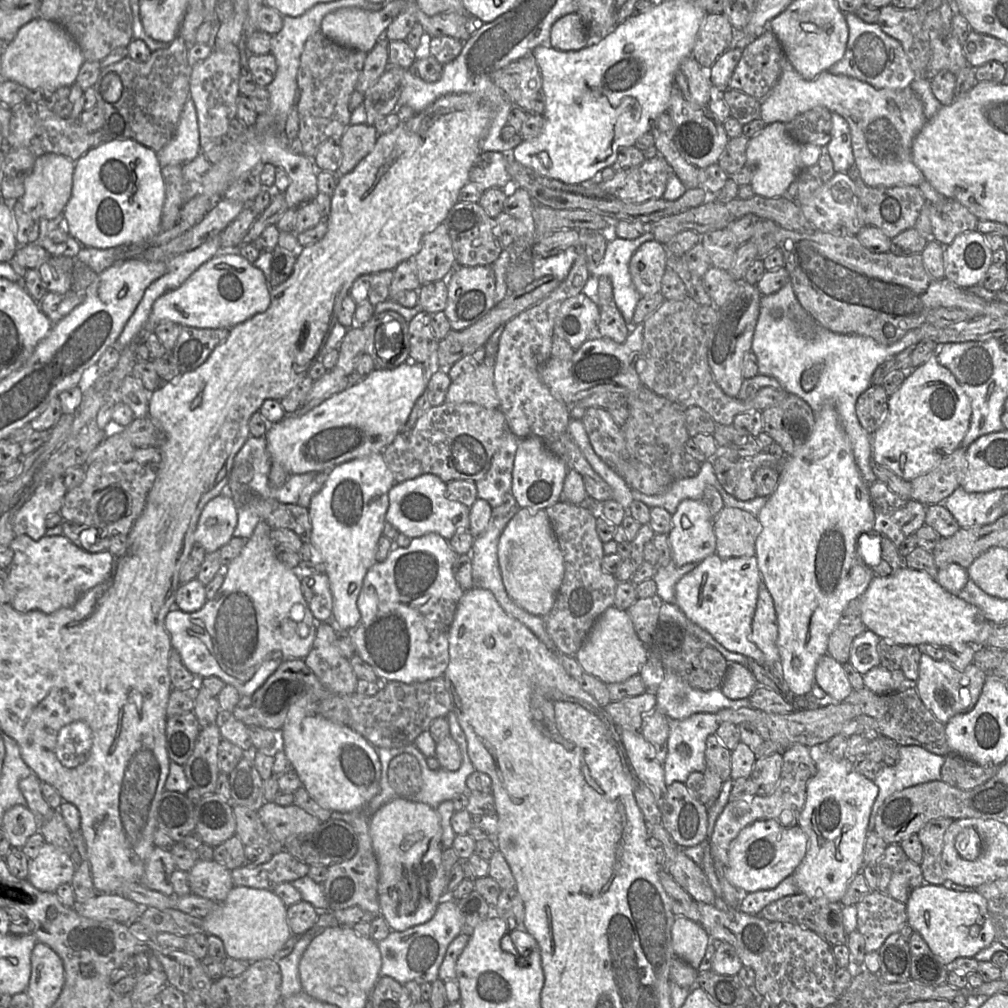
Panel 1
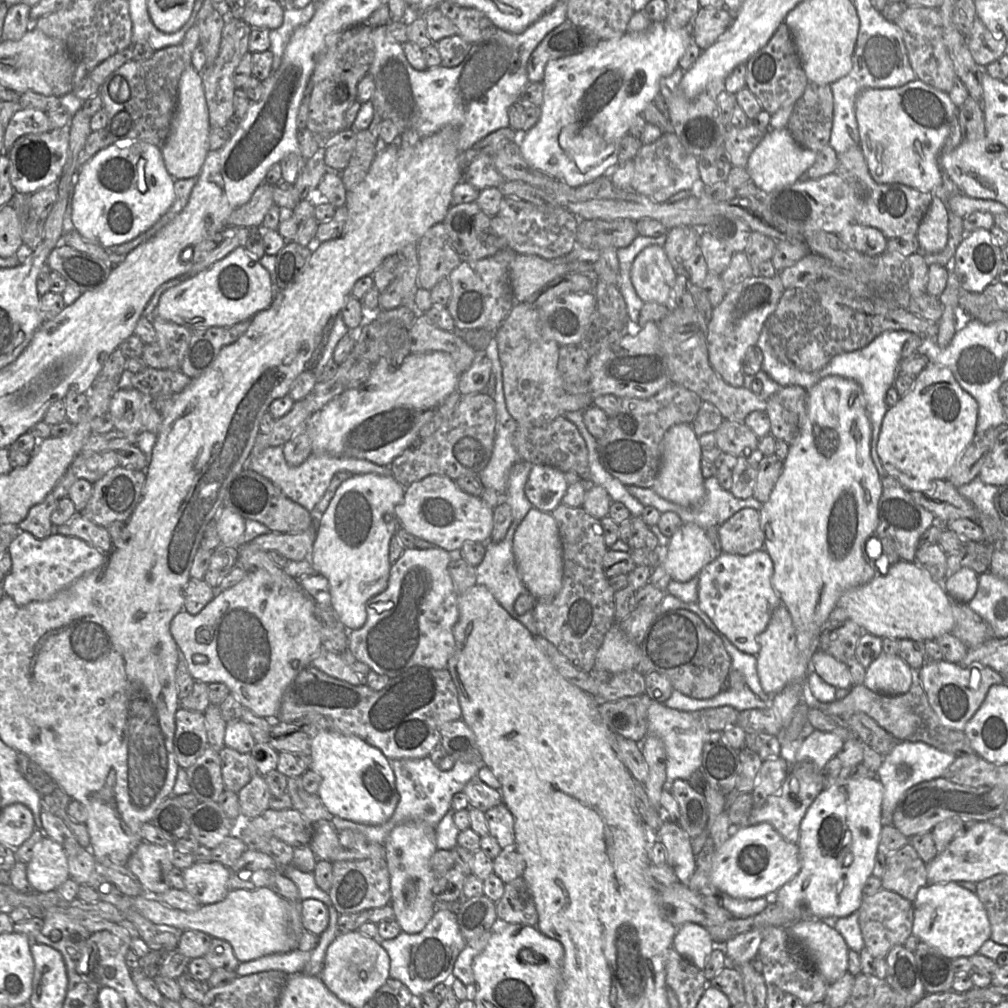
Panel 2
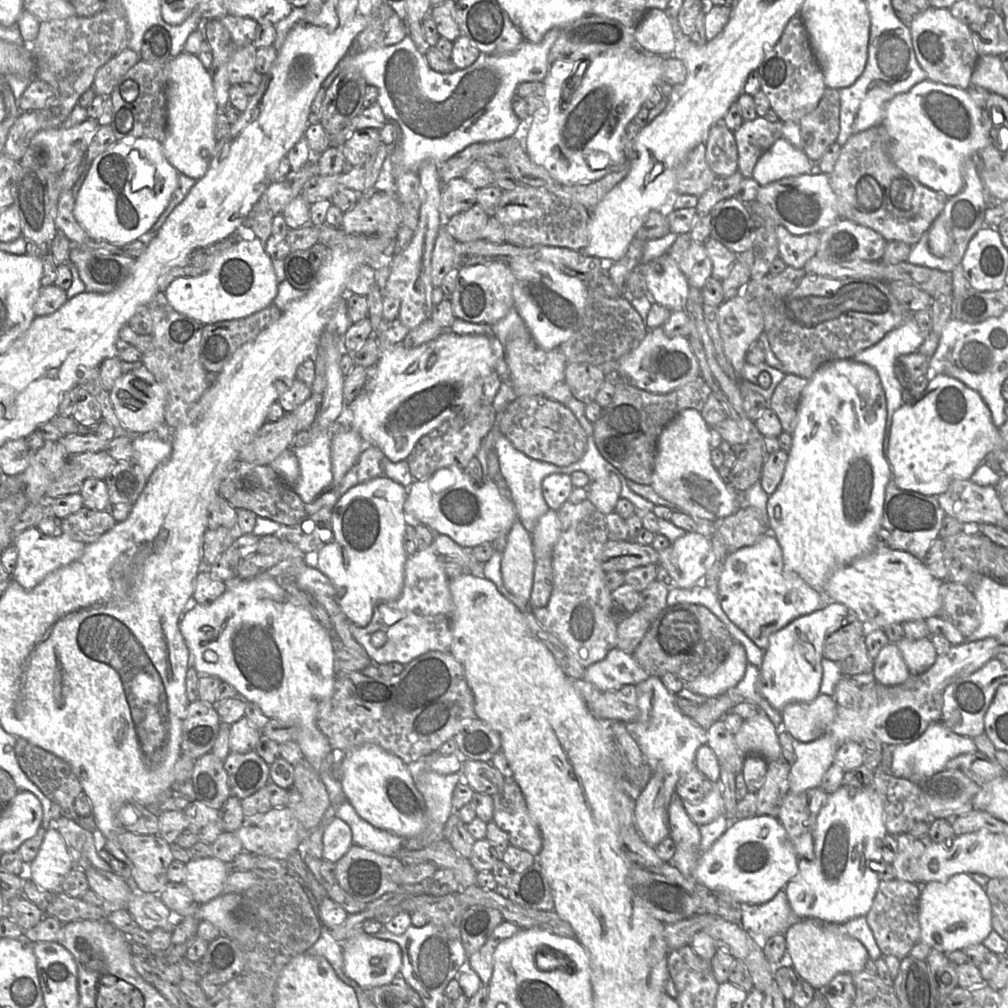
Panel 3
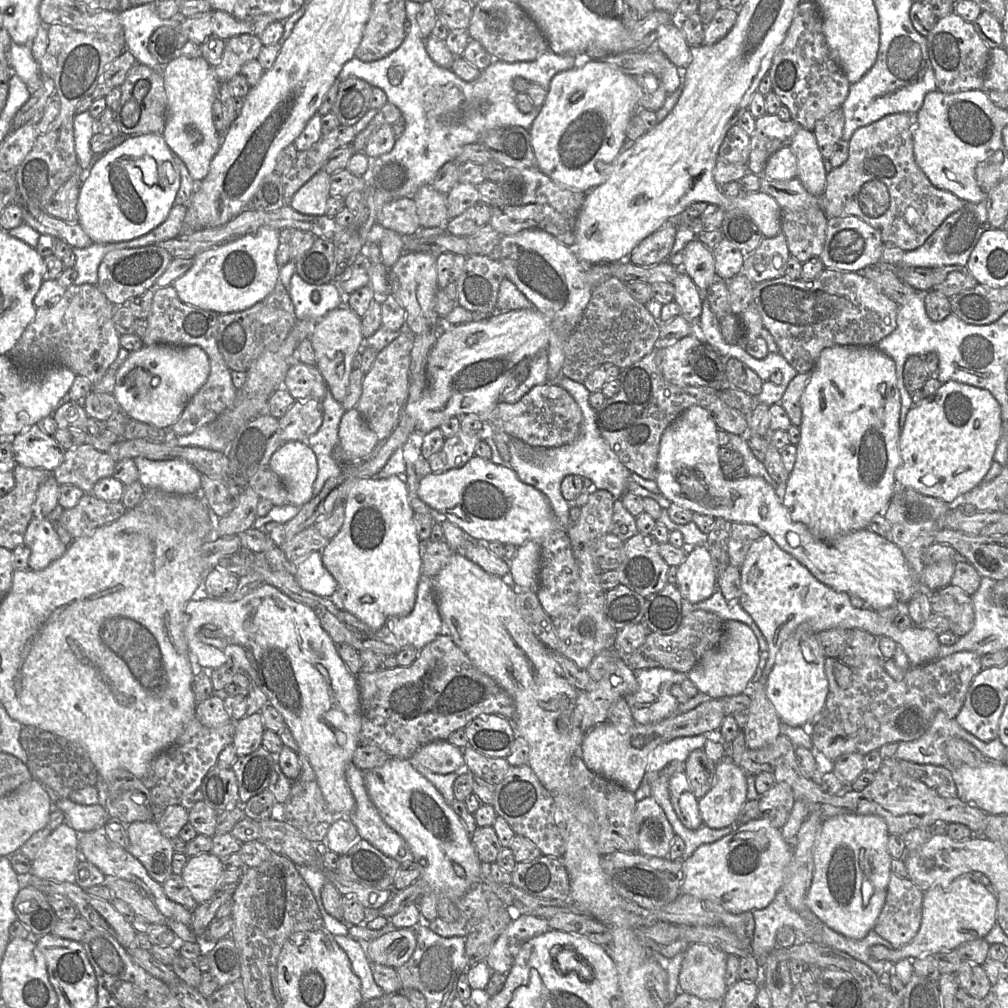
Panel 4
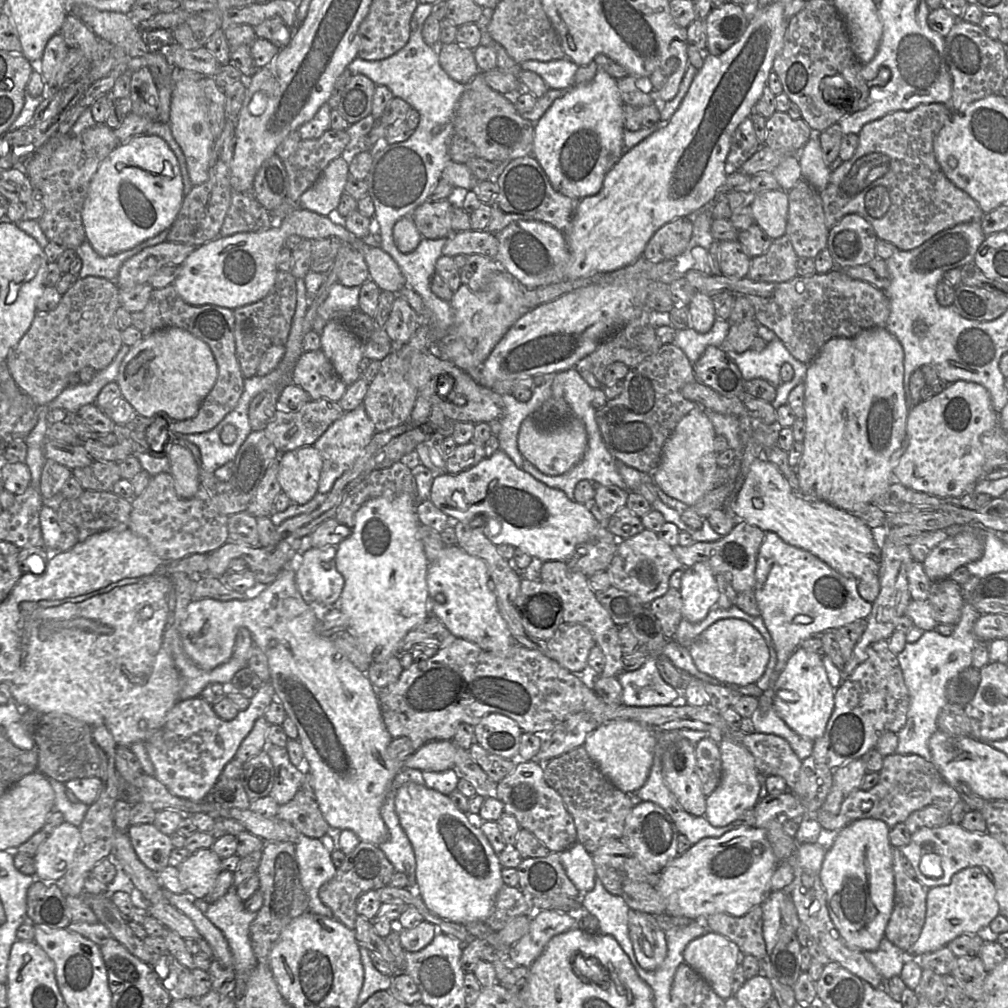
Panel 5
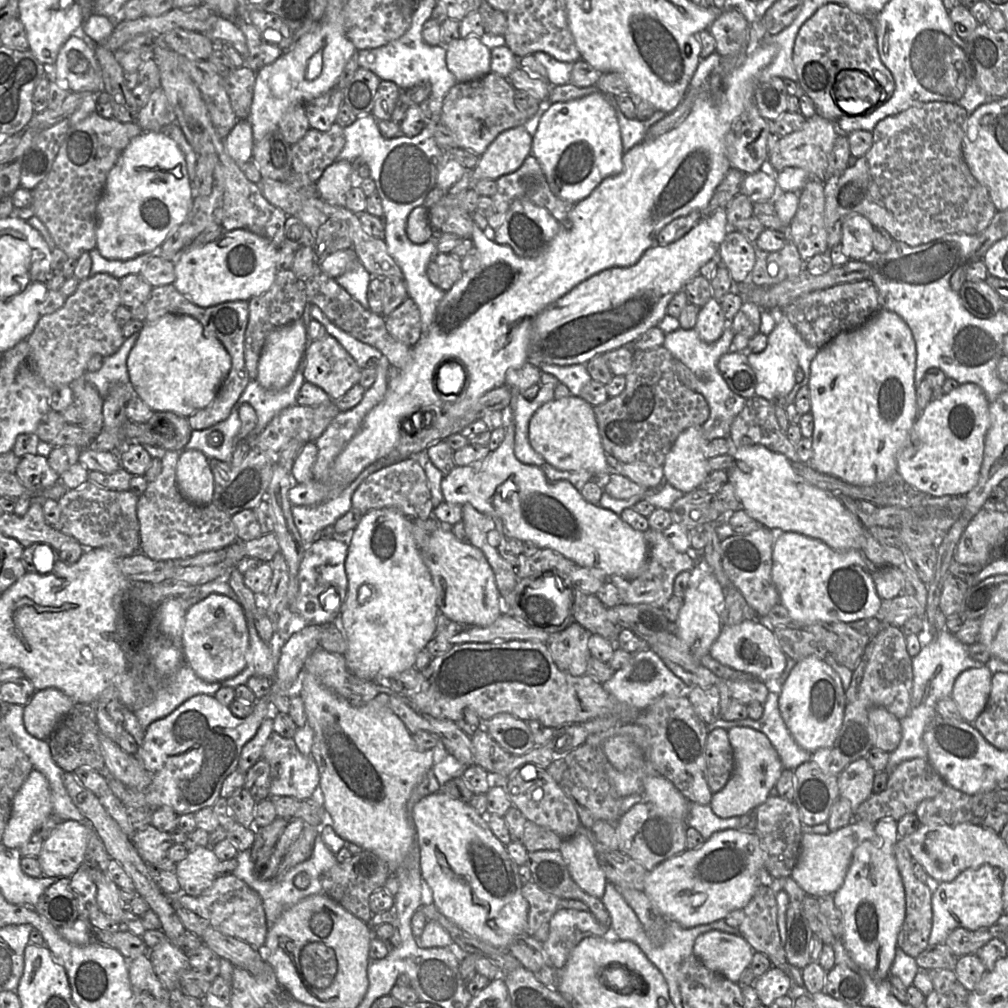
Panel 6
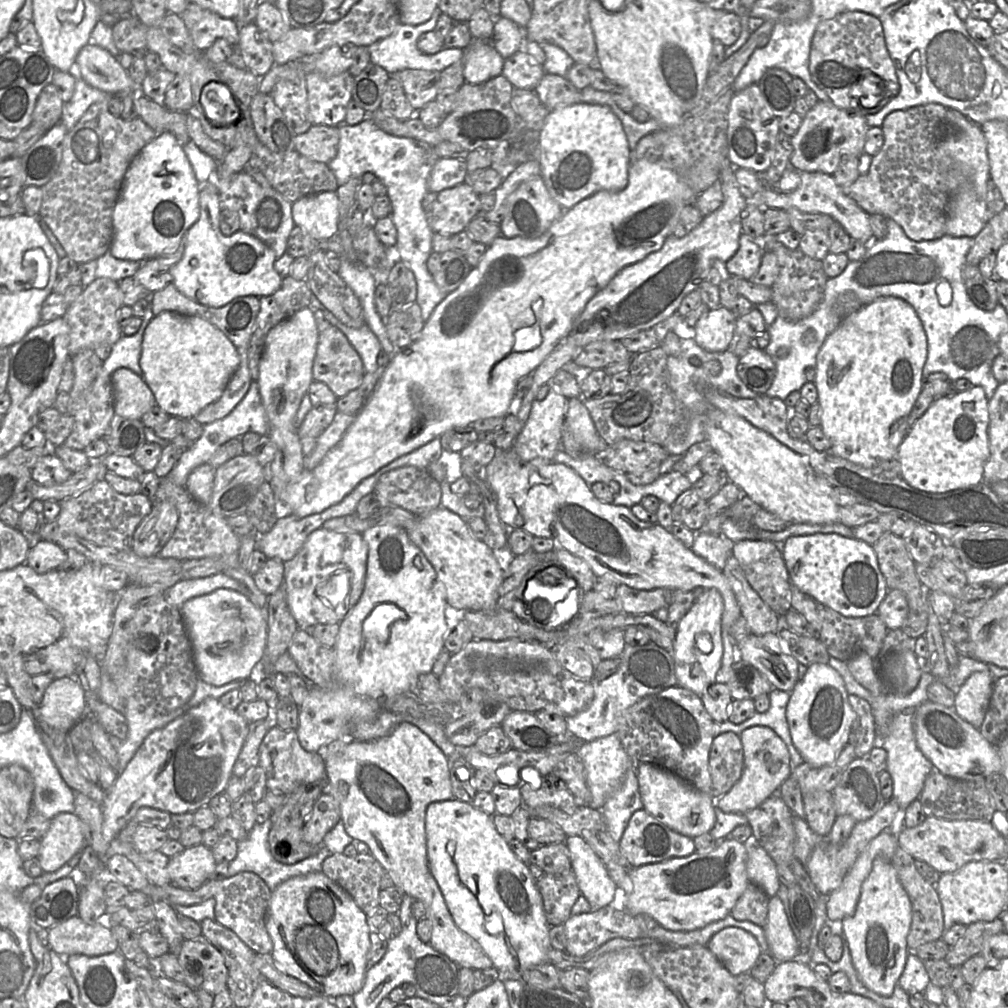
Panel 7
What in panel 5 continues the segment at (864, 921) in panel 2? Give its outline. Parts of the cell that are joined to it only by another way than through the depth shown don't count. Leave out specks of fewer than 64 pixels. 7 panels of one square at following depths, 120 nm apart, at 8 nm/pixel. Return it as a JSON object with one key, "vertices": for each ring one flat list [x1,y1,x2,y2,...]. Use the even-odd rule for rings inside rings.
{"vertices":[[893,848,895,898,885,937,905,952,918,940,925,924,929,888,906,874,902,857,901,849]]}

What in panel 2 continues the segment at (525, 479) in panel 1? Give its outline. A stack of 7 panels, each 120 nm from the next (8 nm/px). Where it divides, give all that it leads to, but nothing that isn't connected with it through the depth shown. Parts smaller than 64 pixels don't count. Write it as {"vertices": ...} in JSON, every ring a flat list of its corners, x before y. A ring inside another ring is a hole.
{"vertices":[[534,464,525,485,525,494,534,507,551,513,562,503,568,486,563,471,550,465]]}

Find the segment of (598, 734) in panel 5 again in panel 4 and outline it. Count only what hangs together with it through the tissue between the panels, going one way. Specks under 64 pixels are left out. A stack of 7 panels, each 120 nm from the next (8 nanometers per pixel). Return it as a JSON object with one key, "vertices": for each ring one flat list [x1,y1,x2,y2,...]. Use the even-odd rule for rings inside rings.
{"vertices":[[707,699,688,712,675,713,653,724,614,726,605,722,585,734,580,754,591,771,635,793,645,778,648,756,659,744,678,737,713,735,725,716,722,699]]}

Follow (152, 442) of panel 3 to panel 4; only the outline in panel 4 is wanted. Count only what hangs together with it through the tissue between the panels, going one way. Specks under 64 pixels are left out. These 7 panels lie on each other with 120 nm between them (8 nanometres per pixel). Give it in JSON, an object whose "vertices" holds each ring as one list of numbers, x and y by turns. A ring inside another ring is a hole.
{"vertices":[[141,456,133,460,139,472,138,481,145,489,160,488,179,494,201,492,202,475,185,460,152,460]]}

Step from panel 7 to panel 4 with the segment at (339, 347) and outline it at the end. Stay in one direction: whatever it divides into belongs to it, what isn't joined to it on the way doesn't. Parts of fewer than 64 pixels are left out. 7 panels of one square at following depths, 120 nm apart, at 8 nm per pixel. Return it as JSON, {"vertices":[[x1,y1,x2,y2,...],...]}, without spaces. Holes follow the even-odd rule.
{"vertices":[[293,362,285,374,283,387,296,400,322,400,328,392,325,380,316,365]]}

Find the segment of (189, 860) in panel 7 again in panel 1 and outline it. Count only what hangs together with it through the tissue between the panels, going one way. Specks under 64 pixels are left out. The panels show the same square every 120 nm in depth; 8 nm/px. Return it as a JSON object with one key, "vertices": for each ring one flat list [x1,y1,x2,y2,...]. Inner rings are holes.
{"vertices":[[198,860,188,871,191,892,200,897,220,903,235,886,231,871,212,860]]}

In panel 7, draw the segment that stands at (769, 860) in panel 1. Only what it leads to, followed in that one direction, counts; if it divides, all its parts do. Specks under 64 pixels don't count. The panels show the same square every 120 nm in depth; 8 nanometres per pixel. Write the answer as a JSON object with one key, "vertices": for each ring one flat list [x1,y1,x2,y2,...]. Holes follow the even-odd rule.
{"vertices":[[730,837,721,840,713,849,696,850,689,856,630,867,632,892,624,899,624,909,633,916,645,915,671,931,691,931,724,919,750,884,746,872,748,844]]}

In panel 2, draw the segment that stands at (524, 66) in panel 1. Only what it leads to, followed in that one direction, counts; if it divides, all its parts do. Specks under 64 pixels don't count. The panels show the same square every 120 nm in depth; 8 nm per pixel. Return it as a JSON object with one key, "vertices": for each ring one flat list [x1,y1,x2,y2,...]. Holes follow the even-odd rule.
{"vertices":[[566,20,551,31,534,50,527,63,530,83,542,82,549,61,578,54,596,46,601,40,590,30]]}

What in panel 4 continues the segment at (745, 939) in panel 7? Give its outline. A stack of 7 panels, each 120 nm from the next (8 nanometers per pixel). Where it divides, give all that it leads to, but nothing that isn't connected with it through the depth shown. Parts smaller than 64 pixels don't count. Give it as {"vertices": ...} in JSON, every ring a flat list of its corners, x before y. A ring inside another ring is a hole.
{"vertices":[[692,943,684,953,679,976,679,991,696,995,702,999,722,999,728,987,725,982,728,955,711,945]]}

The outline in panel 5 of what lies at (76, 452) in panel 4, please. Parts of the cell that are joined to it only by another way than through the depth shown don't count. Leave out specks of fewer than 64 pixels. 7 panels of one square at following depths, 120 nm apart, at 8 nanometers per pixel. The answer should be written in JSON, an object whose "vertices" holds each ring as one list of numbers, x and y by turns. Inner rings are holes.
{"vertices":[[93,461,86,467,72,470,84,490,111,491,113,485,121,479,118,463,112,461]]}

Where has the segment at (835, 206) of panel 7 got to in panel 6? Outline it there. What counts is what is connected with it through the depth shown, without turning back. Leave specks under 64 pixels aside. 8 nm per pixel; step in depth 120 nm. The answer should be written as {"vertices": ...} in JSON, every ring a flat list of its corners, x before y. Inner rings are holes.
{"vertices":[[852,213,842,223,842,252,850,260,861,261,873,251,874,226,863,215]]}

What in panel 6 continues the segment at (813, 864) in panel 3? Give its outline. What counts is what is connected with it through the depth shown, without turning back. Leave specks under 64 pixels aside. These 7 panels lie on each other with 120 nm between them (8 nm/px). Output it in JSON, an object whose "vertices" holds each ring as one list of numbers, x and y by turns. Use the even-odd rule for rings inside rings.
{"vertices":[[892,817,875,822,872,836,855,848,844,882,833,894,848,954,877,980,885,980,890,975,898,934,906,915,905,890,894,855,897,825,898,821]]}

